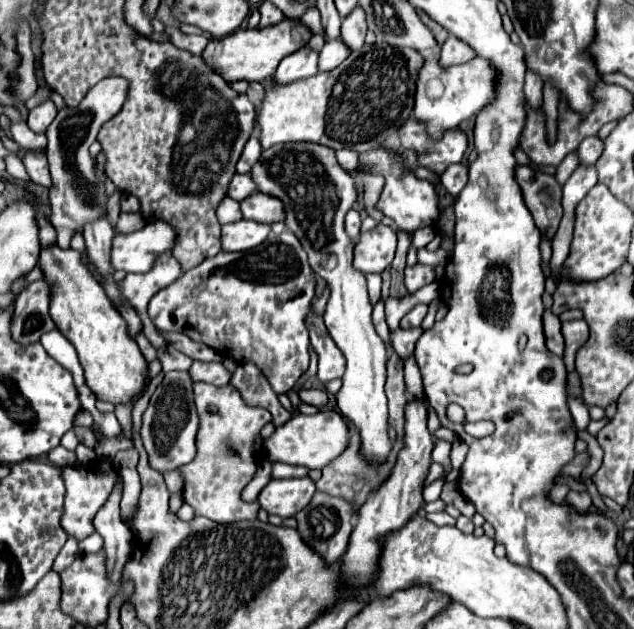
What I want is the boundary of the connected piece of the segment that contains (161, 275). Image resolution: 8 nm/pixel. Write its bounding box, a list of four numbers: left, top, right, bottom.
[119,253,181,347]

